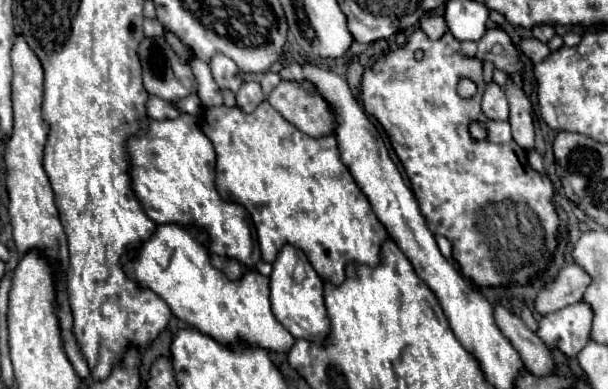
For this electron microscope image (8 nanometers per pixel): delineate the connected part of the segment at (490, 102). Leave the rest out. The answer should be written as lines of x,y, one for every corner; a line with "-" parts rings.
495,82
487,84
487,88
483,92
481,108
483,108
483,114
491,120
507,120
509,118
509,106
507,106
505,92

